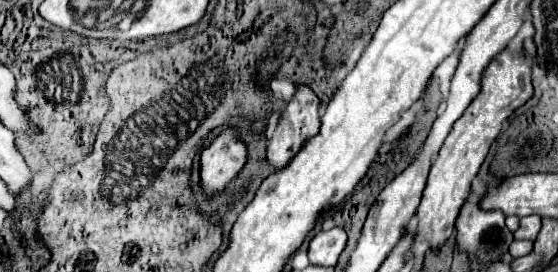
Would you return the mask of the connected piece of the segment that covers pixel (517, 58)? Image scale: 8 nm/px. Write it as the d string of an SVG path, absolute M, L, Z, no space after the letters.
M506 47L484 69L480 81L482 87L480 93L468 105L464 115L454 123L452 131L448 133L442 149L438 151L432 163L426 189L420 207L416 211L418 215L416 241L428 241L432 247L438 247L454 233L454 223L462 203L466 201L470 183L478 175L478 169L484 163L492 141L498 137L502 129L502 123L534 95L534 87L530 79L532 65L534 65L532 57L526 57L524 53L512 53Z

